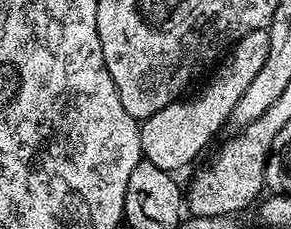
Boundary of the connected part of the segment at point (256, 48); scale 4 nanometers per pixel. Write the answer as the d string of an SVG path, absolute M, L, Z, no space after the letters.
M267 30L246 33L246 37L232 44L222 62L211 72L212 80L193 99L181 97L175 103L166 105L166 109L158 109L158 113L143 120L140 123L140 150L143 158L158 165L158 169L173 173L179 172L179 167L194 162L204 146L219 133L220 126L231 120L234 105L238 105L238 97L246 93L250 81L254 81L258 69L262 69L262 61L266 61L269 49Z

